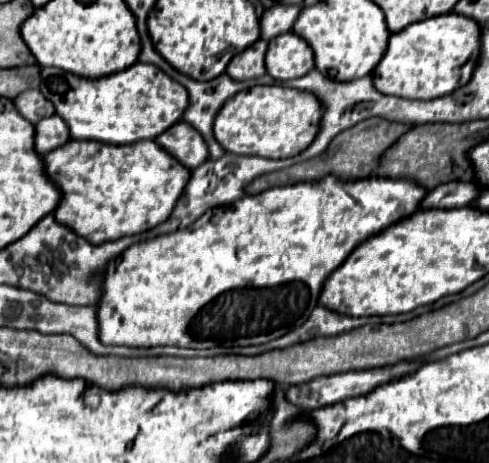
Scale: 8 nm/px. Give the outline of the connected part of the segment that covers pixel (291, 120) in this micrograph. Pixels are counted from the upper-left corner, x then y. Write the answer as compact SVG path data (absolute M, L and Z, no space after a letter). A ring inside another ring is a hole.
M252 86L230 96L214 120L214 138L218 144L232 154L240 156L262 156L262 158L288 158L316 138L320 116L320 102L310 92L300 92L280 86Z

